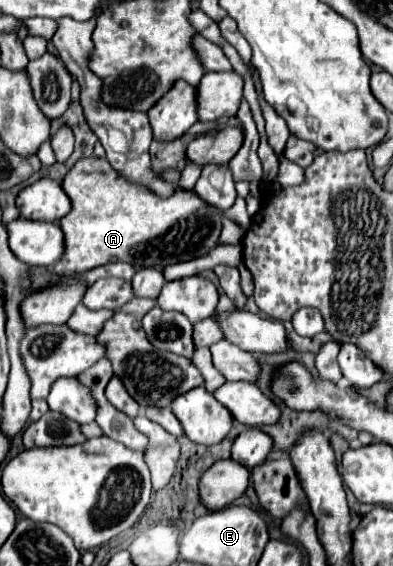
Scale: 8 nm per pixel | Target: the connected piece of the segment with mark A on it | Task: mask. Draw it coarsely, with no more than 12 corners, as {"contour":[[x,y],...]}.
{"contour":[[106,158],[62,182],[54,272],[168,266],[218,246],[222,212]]}

